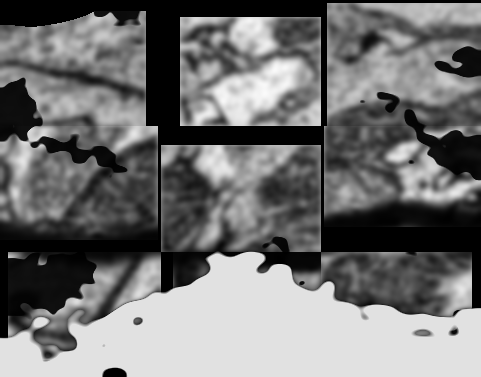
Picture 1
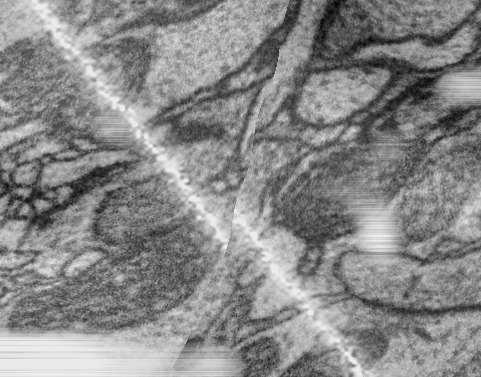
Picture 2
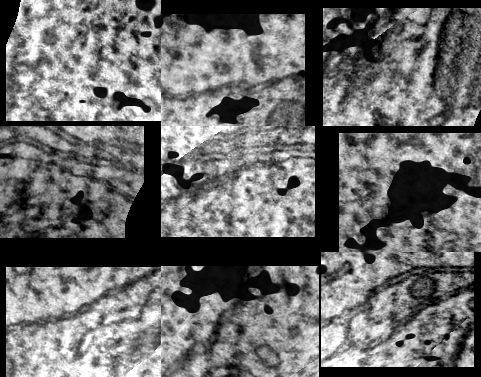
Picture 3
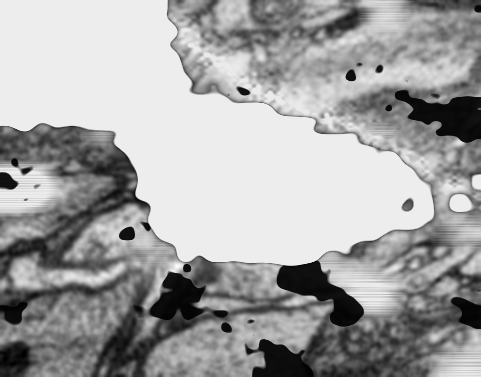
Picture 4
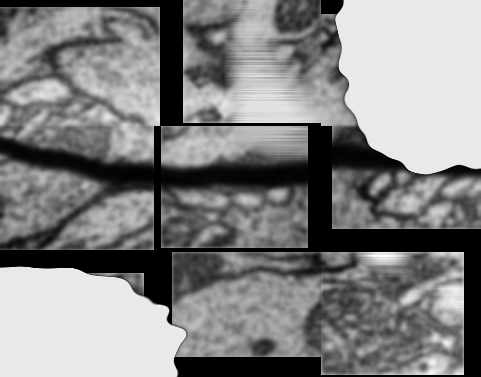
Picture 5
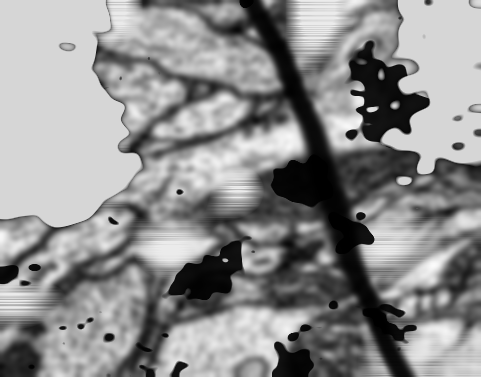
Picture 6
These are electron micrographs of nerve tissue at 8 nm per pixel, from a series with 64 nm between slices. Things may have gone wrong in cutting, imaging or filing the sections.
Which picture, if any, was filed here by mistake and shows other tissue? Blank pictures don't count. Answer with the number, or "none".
3

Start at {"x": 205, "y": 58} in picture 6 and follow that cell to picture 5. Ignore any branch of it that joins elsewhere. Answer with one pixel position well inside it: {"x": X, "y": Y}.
{"x": 144, "y": 83}

